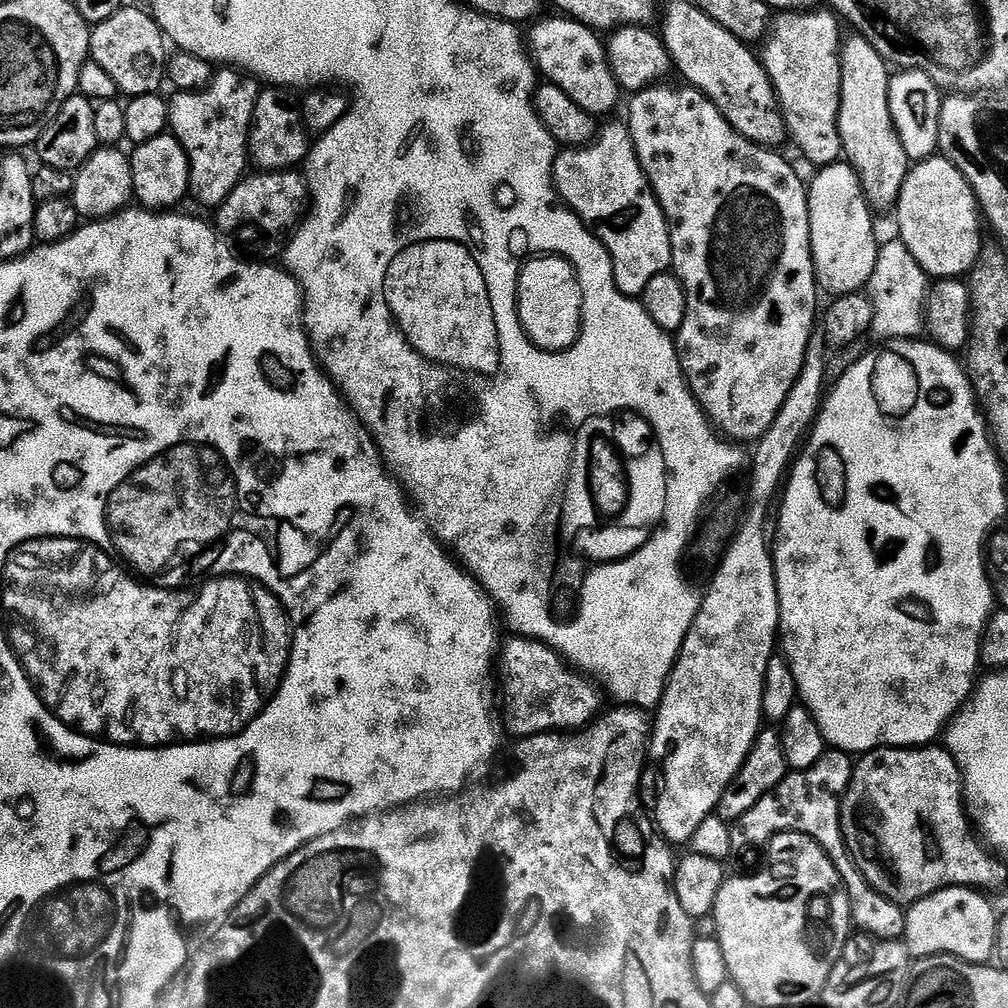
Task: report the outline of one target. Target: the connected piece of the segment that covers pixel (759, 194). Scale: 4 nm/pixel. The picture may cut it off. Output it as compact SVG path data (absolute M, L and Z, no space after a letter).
M657 86L655 88L646 88L642 92L637 92L631 97L632 105L629 106L628 112L632 117L626 120L626 127L632 133L632 141L636 147L636 156L640 160L642 170L646 174L648 183L652 185L653 192L656 193L656 200L662 206L664 217L668 220L668 229L670 230L670 238L672 239L672 266L671 271L675 276L680 279L686 294L686 318L682 322L679 332L675 333L674 339L676 342L676 351L680 353L680 369L684 372L684 380L688 383L688 391L691 392L694 399L700 405L701 410L710 421L713 429L721 428L725 432L727 439L732 442L739 442L738 440L750 440L756 442L768 430L775 420L775 416L782 410L783 403L786 402L787 395L790 394L791 387L794 386L795 380L799 376L799 372L803 368L804 355L807 352L807 346L812 336L814 329L818 324L818 308L816 312L816 292L818 293L818 285L816 282L816 267L812 261L812 231L810 230L810 214L808 213L808 188L798 178L798 174L794 174L791 163L787 159L783 160L779 155L779 151L763 147L759 144L753 144L752 141L747 140L742 134L738 134L730 126L730 122L726 122L726 118L718 111L716 107L709 102L707 96L703 96L691 86L683 86L684 88L664 88L668 86Z

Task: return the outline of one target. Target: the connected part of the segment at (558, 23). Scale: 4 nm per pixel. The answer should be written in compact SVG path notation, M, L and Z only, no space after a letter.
M559 18L560 20L544 20L533 23L532 40L530 36L530 48L534 53L535 63L539 71L544 72L551 83L556 84L582 110L591 112L597 118L603 118L607 112L616 108L616 103L622 97L622 89L616 82L616 76L608 64L608 54L602 40L597 33L579 20L571 18Z

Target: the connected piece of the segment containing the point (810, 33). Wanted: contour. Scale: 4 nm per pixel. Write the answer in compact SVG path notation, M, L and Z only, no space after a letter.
M808 10L803 14L780 14L775 17L770 35L763 45L762 63L776 88L776 99L784 113L784 122L790 140L797 144L799 155L811 164L827 166L841 159L840 147L840 50L842 35L836 25L837 17L831 11Z

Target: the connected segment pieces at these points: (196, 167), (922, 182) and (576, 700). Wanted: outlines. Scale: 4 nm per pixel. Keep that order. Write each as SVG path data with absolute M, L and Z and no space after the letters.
M220 70L203 92L182 92L171 97L168 127L188 156L191 199L212 210L242 183L249 167L248 133L252 131L258 84L240 70Z
M933 154L911 165L900 191L899 212L899 239L929 277L960 278L963 272L964 275L971 273L982 251L982 213L968 180L943 154Z
M512 638L501 652L499 649L498 666L499 662L500 684L504 687L504 724L514 735L527 738L553 730L583 730L597 719L601 708L593 681L579 671L570 670L560 653L547 644Z

